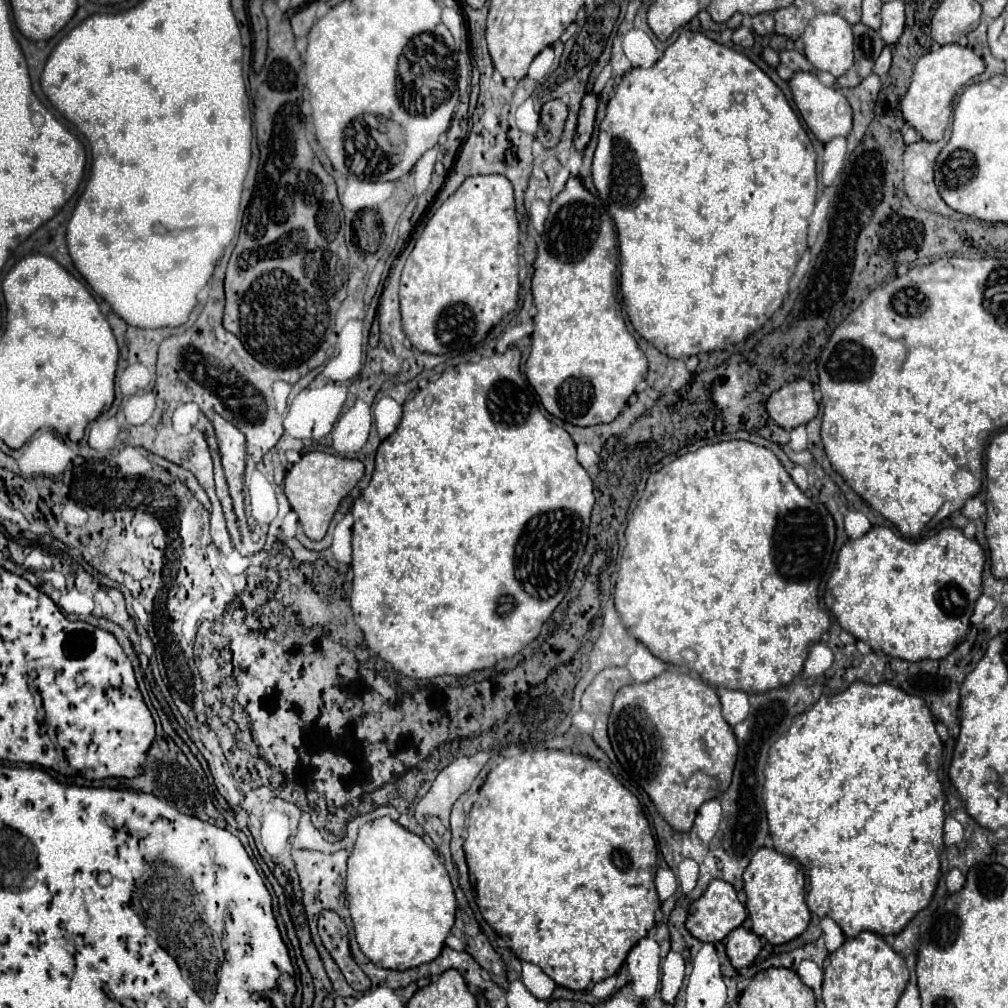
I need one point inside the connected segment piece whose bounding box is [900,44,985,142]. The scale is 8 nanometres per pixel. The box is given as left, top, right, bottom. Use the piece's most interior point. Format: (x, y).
(928, 105)

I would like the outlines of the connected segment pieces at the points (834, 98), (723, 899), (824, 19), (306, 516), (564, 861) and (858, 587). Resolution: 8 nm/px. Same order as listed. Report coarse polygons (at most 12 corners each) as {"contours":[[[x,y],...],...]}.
{"contours":[[[813,72],[789,80],[798,111],[819,142],[847,136],[853,112]],[[713,880],[689,908],[687,930],[719,942],[747,918],[735,888]],[[839,14],[803,32],[807,60],[835,78],[853,66],[853,34]],[[309,452],[285,494],[311,540],[363,478],[363,462]],[[505,758],[465,818],[485,922],[591,990],[658,848],[595,758]],[[959,528],[843,544],[841,628],[907,662],[967,636],[983,548]]]}

